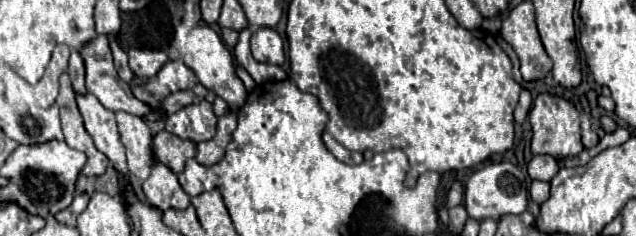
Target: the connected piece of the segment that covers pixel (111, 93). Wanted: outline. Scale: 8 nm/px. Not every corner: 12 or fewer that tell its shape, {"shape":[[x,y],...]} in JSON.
{"shape":[[99,34],[79,48],[89,94],[113,112],[145,116],[119,80],[109,38]]}

